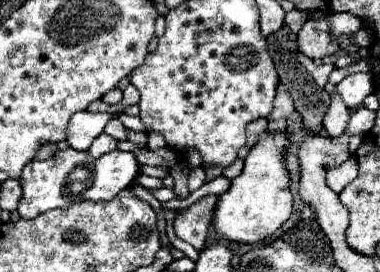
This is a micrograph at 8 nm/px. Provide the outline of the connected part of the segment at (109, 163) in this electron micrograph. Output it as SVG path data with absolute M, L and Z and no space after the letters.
M76 149L56 151L50 159L32 161L28 163L28 167L24 167L24 175L20 177L22 197L16 211L20 213L22 219L32 219L50 209L68 209L70 205L80 201L108 201L116 197L118 191L126 189L132 183L136 171L138 161L134 153L124 153L116 149L108 155L102 155L100 159L92 159L86 151L84 153Z

